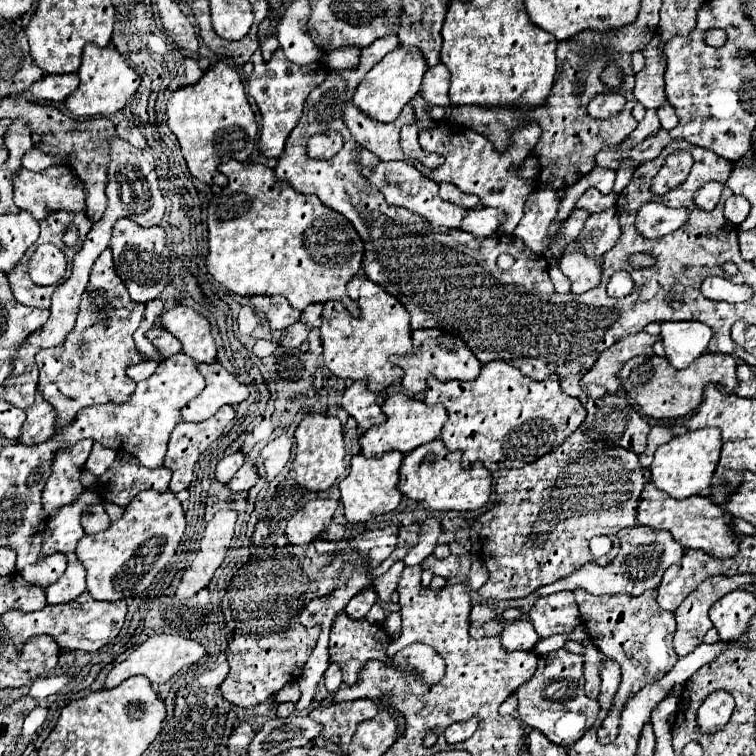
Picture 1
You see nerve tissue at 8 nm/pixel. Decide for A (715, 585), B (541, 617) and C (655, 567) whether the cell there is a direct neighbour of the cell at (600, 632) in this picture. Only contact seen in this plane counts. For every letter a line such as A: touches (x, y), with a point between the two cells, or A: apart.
A: touches (673, 636)
B: touches (577, 606)
C: touches (613, 594)

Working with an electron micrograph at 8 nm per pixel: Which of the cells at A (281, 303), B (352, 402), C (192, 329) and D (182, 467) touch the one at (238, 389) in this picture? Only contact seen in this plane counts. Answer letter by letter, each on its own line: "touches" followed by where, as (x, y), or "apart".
A: apart
B: apart
C: touches (206, 363)
D: touches (210, 417)

